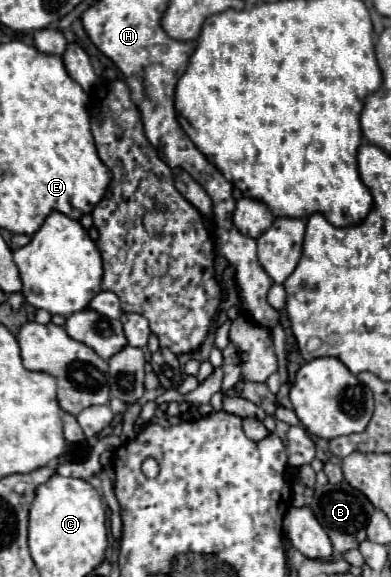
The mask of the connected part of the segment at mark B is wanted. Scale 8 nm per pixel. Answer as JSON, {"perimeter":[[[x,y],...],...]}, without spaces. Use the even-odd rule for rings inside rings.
{"perimeter":[[[346,481],[336,483],[336,485],[330,485],[330,483],[318,485],[314,489],[314,499],[310,503],[310,509],[314,511],[316,519],[326,529],[326,533],[330,535],[336,553],[356,549],[366,539],[368,517],[372,517],[372,513],[374,513],[374,505],[366,499],[366,495],[360,493],[358,489],[350,487],[350,483],[346,483]]]}

